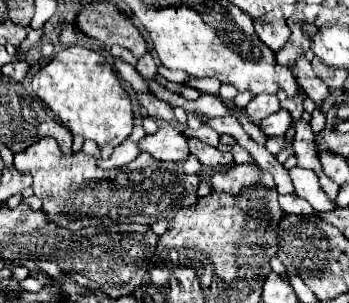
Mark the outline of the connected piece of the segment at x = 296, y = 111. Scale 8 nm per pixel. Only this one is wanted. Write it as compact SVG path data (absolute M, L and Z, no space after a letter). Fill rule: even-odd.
M278 92L276 96L278 96L278 100L280 100L280 108L284 108L284 110L290 112L292 122L298 122L300 116L304 114L304 110L302 110L302 100L304 100L306 94L300 92L300 96L296 96L296 100L288 100L288 96L284 96L284 92Z

